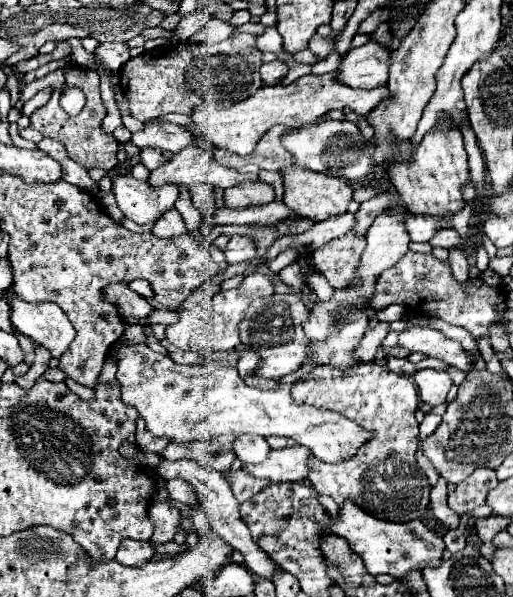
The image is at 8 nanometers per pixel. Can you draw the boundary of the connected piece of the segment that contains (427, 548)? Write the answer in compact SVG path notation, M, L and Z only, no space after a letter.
M346 501L346 505L340 509L340 521L330 521L328 531L334 535L340 535L350 541L350 547L364 559L364 565L368 573L386 573L396 577L406 577L410 571L424 571L430 565L442 563L442 551L444 541L422 521L408 521L408 523L392 523L384 519L376 519L362 511L352 501Z

